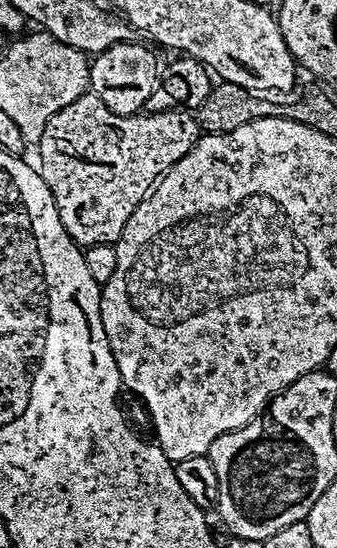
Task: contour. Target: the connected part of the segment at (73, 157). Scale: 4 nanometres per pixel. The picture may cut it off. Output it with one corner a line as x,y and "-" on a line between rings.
85,92
81,98
66,104
66,108
50,116
38,143
38,169
54,196
58,216
72,241
81,248
119,242
120,233
126,228
130,216
134,216
138,204
148,197
164,173
175,162
182,160
186,152
190,152
201,134
195,113
187,109
167,110
157,114
115,114
91,92

